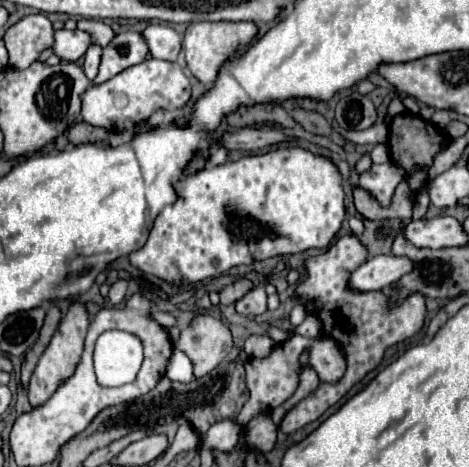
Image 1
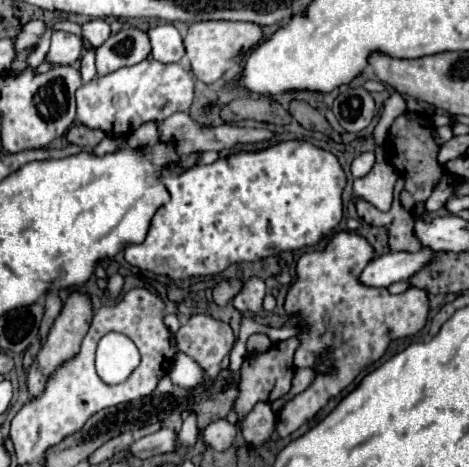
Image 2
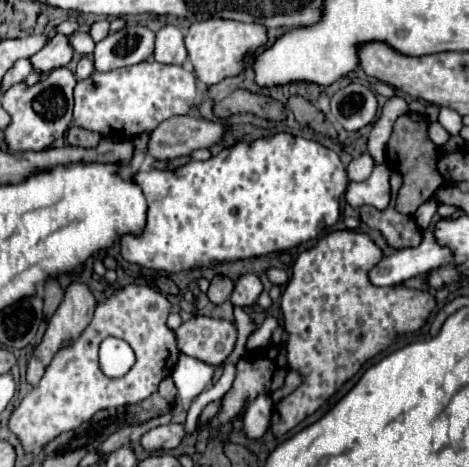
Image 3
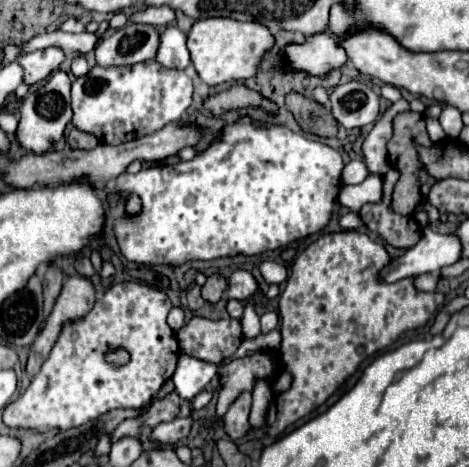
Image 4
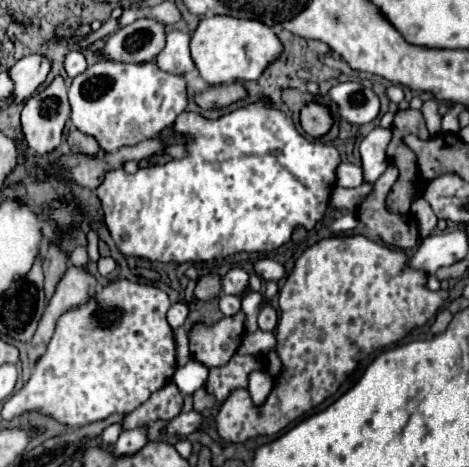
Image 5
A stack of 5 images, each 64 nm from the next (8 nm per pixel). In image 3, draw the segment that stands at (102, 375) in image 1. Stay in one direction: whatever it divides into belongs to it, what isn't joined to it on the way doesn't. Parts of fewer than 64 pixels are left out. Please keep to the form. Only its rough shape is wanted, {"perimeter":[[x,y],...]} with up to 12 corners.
{"perimeter":[[106,338],[100,366],[106,376],[120,378],[136,356],[124,340]]}

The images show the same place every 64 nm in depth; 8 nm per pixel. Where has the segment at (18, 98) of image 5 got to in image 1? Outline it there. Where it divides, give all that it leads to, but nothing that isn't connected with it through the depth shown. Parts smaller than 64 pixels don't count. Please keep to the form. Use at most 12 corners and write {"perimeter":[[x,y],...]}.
{"perimeter":[[54,30],[52,50],[76,62],[90,46],[82,30]]}

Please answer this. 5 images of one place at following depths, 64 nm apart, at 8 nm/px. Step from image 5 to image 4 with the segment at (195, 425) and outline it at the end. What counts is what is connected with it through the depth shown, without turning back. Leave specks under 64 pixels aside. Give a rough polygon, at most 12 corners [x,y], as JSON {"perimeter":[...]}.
{"perimeter":[[192,418],[158,424],[152,440],[176,444],[190,434]]}

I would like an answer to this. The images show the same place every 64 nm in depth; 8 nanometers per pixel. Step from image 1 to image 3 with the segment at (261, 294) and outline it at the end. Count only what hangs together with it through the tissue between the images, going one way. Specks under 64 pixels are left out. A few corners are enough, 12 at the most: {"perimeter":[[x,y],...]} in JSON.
{"perimeter":[[242,274],[234,280],[230,302],[250,308],[262,292],[260,278]]}

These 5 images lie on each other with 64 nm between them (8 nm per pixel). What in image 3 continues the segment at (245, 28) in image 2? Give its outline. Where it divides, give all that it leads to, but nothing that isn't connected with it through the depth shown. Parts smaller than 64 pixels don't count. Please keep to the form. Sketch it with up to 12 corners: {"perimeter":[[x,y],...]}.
{"perimeter":[[210,18],[186,34],[198,78],[238,76],[268,42],[262,24]]}

